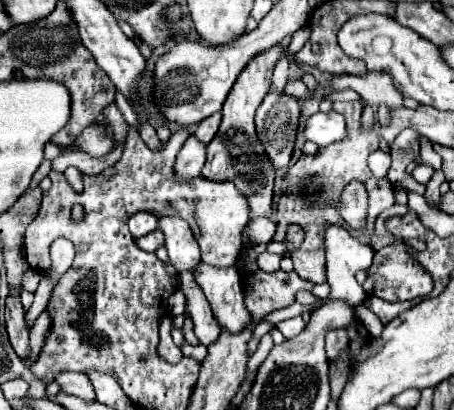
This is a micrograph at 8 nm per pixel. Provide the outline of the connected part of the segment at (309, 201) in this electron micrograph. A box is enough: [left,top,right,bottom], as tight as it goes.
[272,100,394,284]

